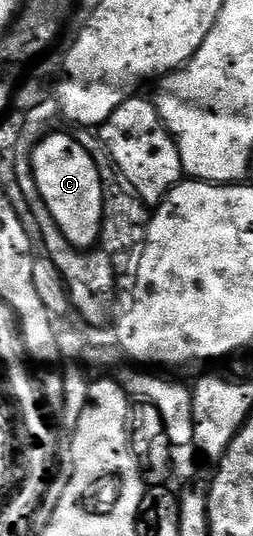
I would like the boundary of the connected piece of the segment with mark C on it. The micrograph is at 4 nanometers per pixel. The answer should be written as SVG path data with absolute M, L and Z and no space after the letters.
M50 131L34 146L30 162L40 195L68 243L79 250L93 246L102 232L104 195L100 171L96 171L92 155L80 147L77 136Z

